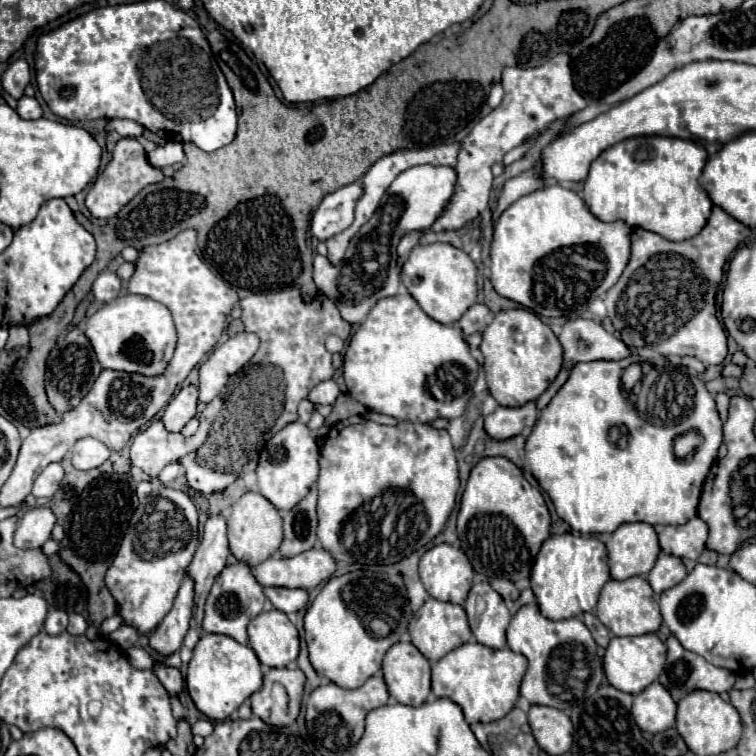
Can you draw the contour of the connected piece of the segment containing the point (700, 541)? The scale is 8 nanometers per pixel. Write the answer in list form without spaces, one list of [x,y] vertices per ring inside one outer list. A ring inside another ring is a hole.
[[[699,516],[681,526],[661,526],[657,528],[657,532],[663,552],[689,560],[699,558],[707,540],[707,526]]]

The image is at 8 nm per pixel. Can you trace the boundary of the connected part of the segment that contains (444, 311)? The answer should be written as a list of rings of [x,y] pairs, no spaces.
[[[443,242],[415,246],[403,264],[401,282],[409,294],[419,302],[419,306],[441,324],[455,324],[461,320],[465,310],[469,310],[477,300],[477,266],[459,248]]]

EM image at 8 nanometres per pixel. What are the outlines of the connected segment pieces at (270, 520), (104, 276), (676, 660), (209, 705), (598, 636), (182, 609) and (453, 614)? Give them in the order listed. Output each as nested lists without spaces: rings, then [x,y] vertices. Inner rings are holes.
[[[245,492],[233,506],[229,516],[229,548],[233,556],[249,566],[257,566],[259,562],[271,558],[283,540],[283,520],[279,510],[259,492]]]
[[[111,270],[101,272],[97,276],[97,280],[93,282],[93,294],[101,302],[109,302],[109,300],[117,298],[119,292],[121,292],[121,278]]]
[[[669,636],[665,644],[669,648],[669,654],[659,682],[671,692],[675,702],[685,698],[693,690],[709,690],[721,694],[733,688],[733,672],[717,668],[703,656],[685,650],[675,636]]]
[[[203,634],[187,668],[187,690],[195,706],[211,720],[227,720],[253,692],[261,690],[263,674],[257,654],[229,636]]]
[[[587,612],[585,614],[585,620],[583,620],[585,624],[587,624],[587,628],[591,630],[591,634],[593,634],[593,638],[595,638],[595,642],[599,644],[599,646],[607,646],[609,644],[609,640],[611,640],[611,634],[609,634],[609,630],[597,620],[597,616],[595,614],[591,614],[591,612]]]
[[[187,574],[181,582],[181,588],[177,592],[171,612],[163,618],[163,622],[157,626],[157,630],[151,636],[151,648],[159,656],[169,656],[177,652],[189,630],[189,620],[193,610],[193,586],[195,582]]]
[[[429,598],[423,604],[423,608],[419,612],[415,612],[415,616],[409,624],[409,634],[411,634],[411,642],[417,646],[417,650],[431,662],[441,660],[445,654],[449,654],[451,650],[455,650],[461,644],[471,640],[471,630],[469,630],[469,622],[467,622],[467,614],[465,614],[463,606],[453,604],[453,602],[441,602],[435,598]]]

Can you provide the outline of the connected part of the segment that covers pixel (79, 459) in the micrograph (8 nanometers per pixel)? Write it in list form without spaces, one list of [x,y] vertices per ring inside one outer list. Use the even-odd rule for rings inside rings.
[[[81,438],[71,450],[71,464],[77,470],[91,470],[101,466],[109,458],[109,448],[95,438]]]

